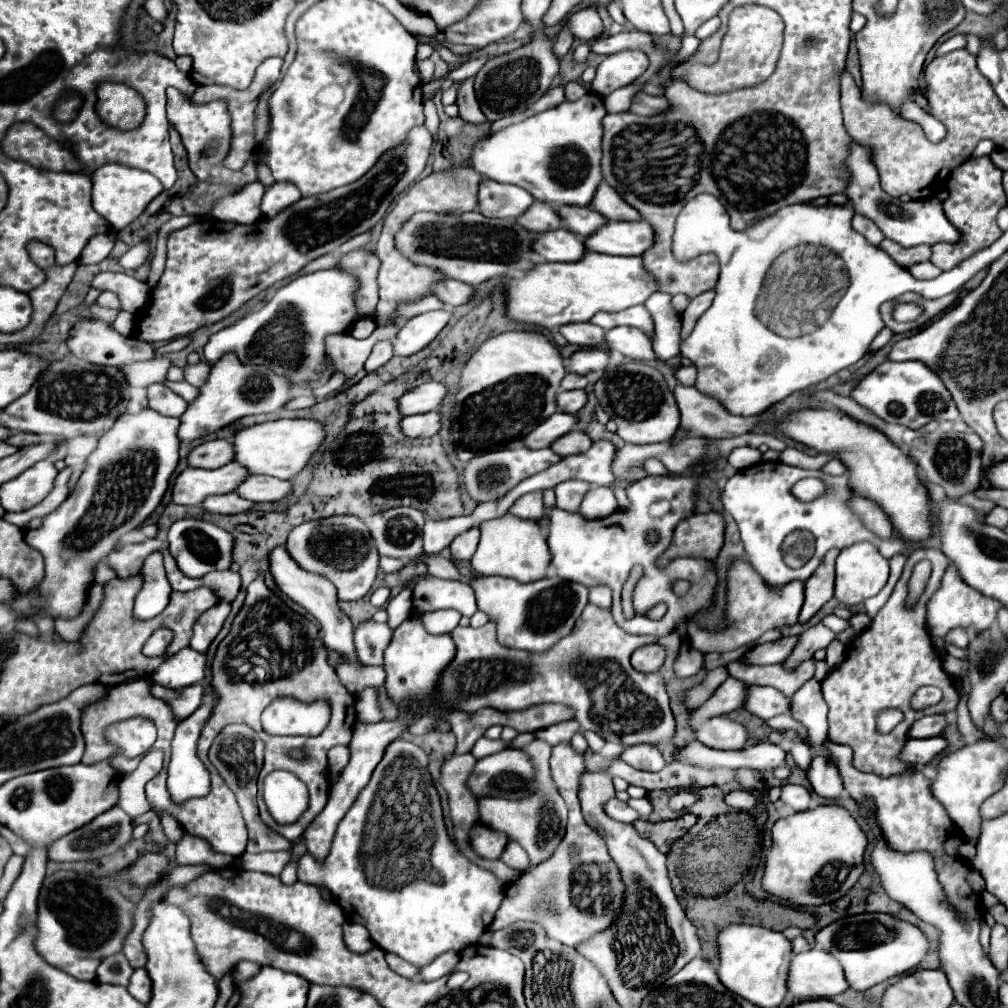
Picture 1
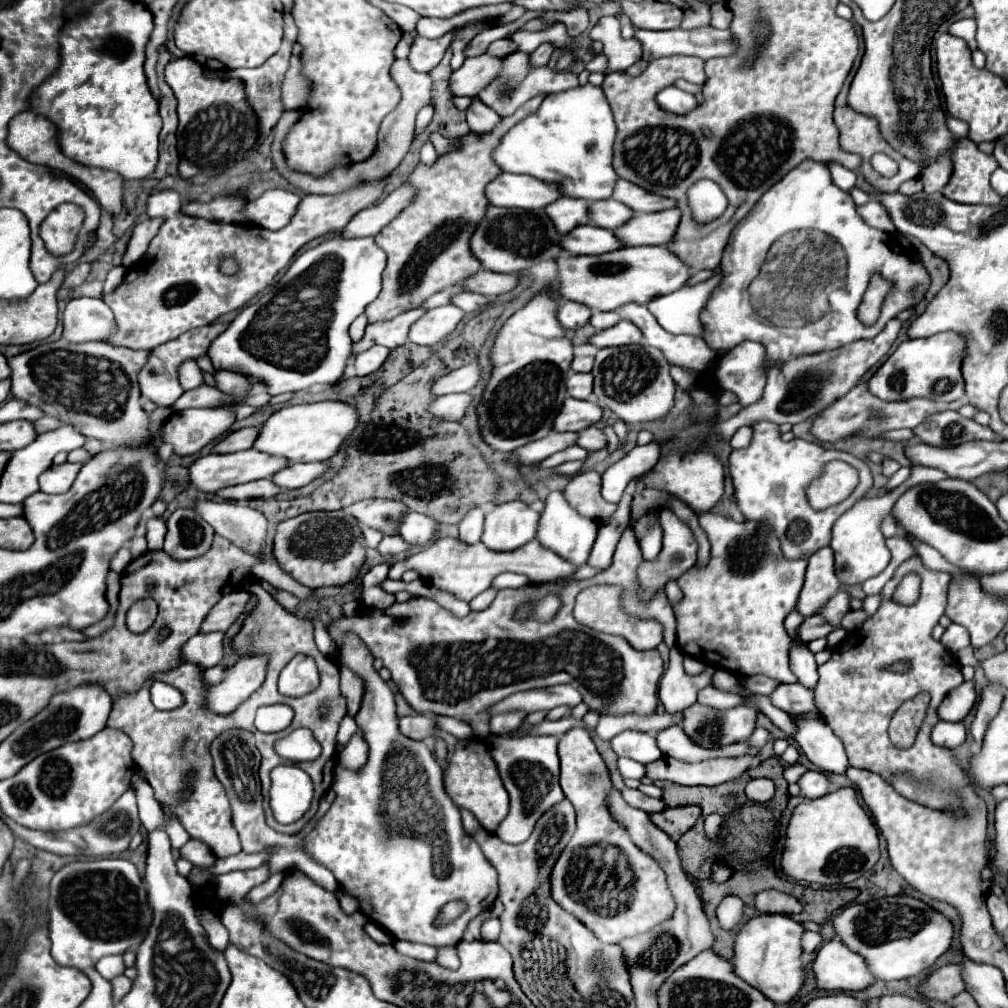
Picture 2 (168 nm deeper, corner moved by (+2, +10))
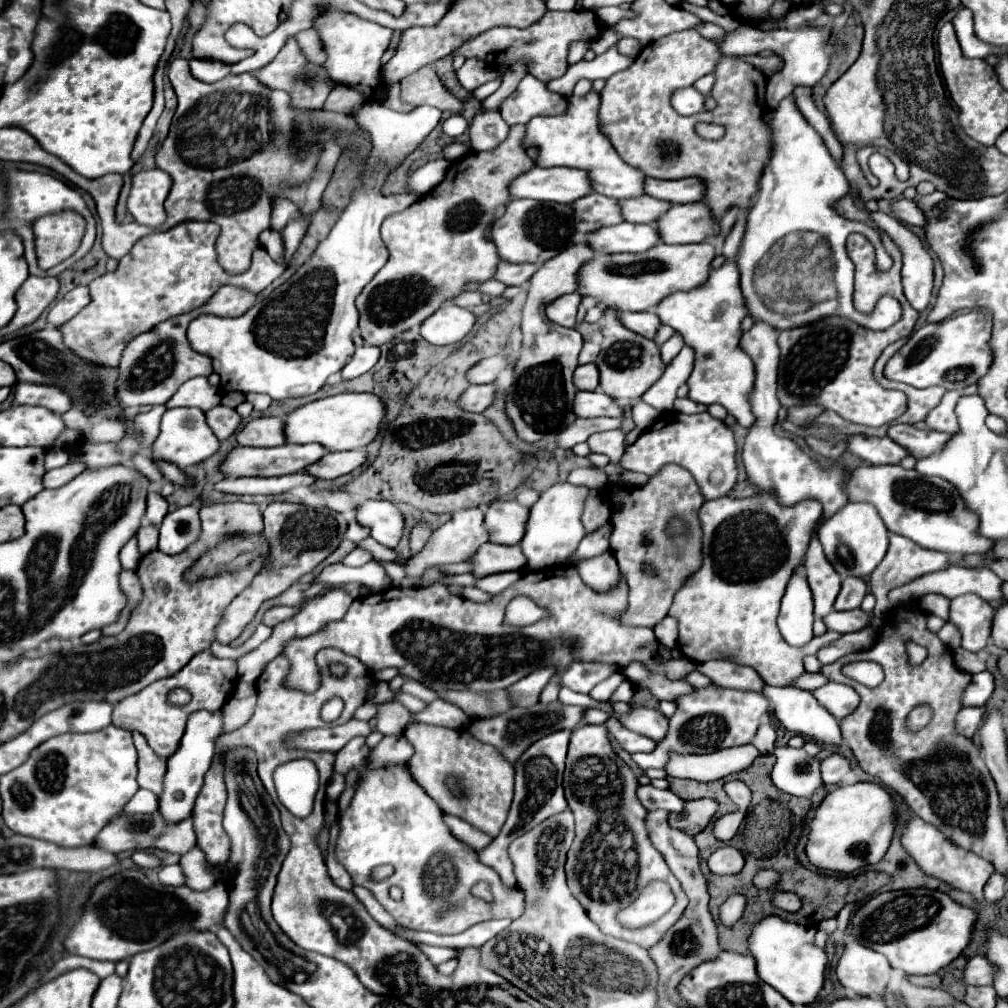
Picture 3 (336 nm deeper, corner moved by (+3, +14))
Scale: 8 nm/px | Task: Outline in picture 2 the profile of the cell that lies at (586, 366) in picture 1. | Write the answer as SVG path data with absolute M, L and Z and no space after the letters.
M620 320L616 326L602 330L600 334L592 336L592 344L596 344L598 348L604 346L624 346L624 344L642 344L642 332L636 324L632 324L630 320Z

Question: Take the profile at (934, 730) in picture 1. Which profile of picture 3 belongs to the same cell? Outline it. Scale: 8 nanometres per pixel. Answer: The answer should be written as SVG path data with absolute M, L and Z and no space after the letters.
M979 672L973 676L971 684L965 688L961 704L963 706L983 706L993 692L993 676L989 672Z

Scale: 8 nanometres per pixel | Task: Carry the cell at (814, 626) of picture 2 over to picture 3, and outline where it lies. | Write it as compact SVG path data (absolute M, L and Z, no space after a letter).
M857 608L857 610L849 610L849 612L831 612L823 618L827 630L835 630L839 634L845 634L845 632L855 632L855 630L861 630L863 626L869 624L869 616Z

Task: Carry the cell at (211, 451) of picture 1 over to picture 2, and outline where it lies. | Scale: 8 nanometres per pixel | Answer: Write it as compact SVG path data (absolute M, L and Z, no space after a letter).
M242 428L236 432L230 432L226 438L222 438L216 446L214 452L238 452L238 450L248 450L254 446L254 440L258 438L258 428Z

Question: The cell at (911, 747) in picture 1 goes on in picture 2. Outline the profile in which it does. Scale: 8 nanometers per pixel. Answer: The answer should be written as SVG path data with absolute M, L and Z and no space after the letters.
M938 722L932 730L932 742L946 748L958 748L966 740L966 726L962 722Z

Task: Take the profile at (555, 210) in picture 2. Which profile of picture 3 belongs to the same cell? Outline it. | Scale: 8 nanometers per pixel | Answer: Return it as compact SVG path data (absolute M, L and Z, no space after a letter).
M589 192L587 196L575 200L569 204L575 218L577 232L593 232L601 226L611 226L623 222L619 206L613 198L601 196L597 192Z

